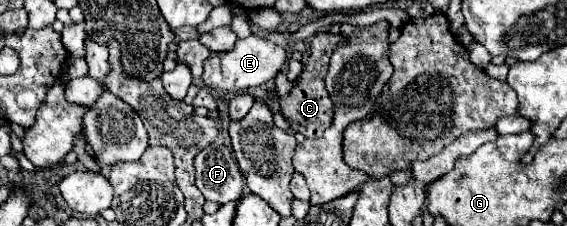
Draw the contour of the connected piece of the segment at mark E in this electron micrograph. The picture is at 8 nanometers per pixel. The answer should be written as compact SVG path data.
M250 35L246 39L238 39L232 51L212 53L208 63L204 63L202 81L208 87L236 93L272 81L284 69L284 65L286 65L286 51L278 43L258 35Z

